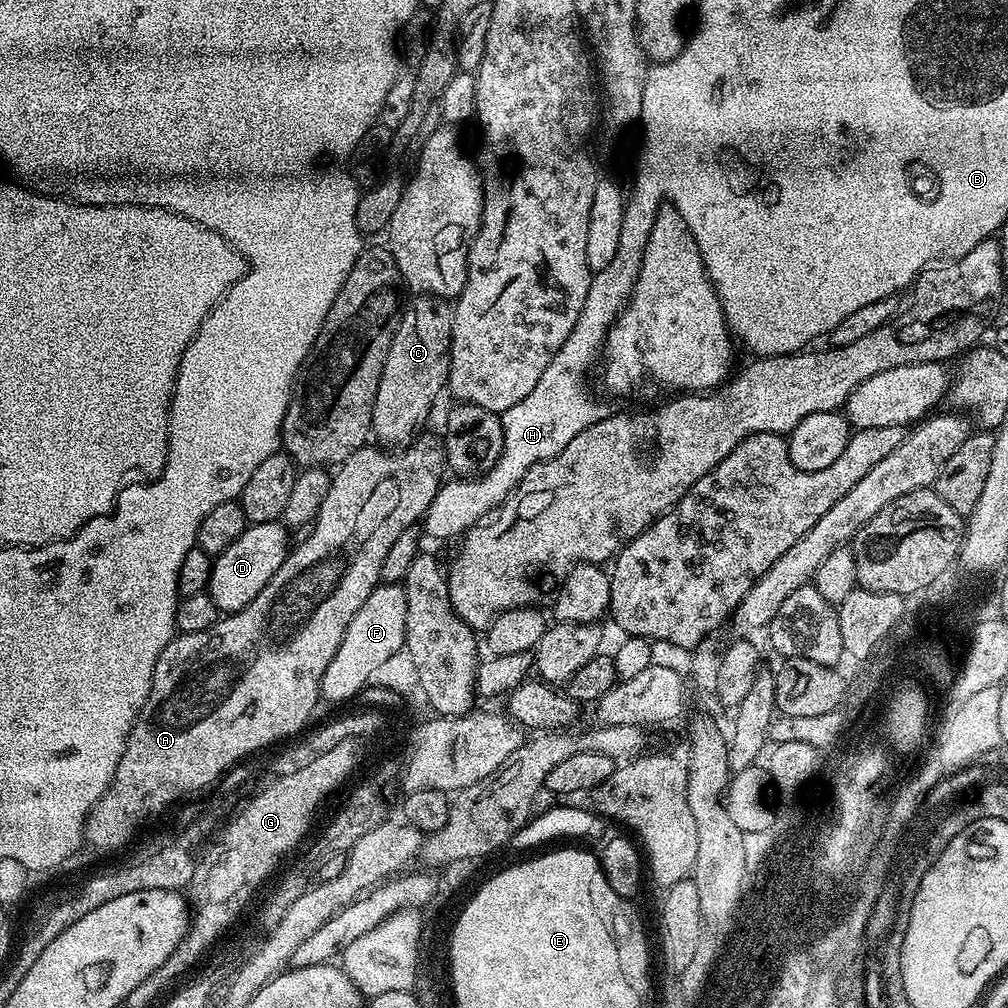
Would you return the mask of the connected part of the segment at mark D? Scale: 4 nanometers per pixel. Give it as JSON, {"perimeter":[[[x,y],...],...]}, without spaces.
{"perimeter":[[[262,522],[261,524],[248,524],[243,534],[222,554],[215,556],[212,562],[210,582],[206,589],[206,595],[216,603],[221,613],[231,614],[240,612],[278,574],[282,562],[287,558],[290,551],[290,532],[283,523]]]}

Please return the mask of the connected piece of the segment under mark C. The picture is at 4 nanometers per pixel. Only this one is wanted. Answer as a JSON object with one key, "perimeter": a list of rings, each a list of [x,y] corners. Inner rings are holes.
{"perimeter":[[[416,294],[411,297],[413,300],[407,301],[406,307],[403,309],[402,315],[399,317],[398,323],[390,337],[390,343],[388,346],[388,353],[384,359],[384,365],[382,366],[382,378],[378,382],[378,394],[376,395],[376,401],[374,402],[374,410],[372,411],[372,431],[371,435],[376,436],[381,445],[388,450],[403,450],[421,435],[425,431],[424,423],[428,420],[428,415],[432,412],[432,407],[436,404],[436,399],[440,396],[440,391],[445,391],[448,382],[448,358],[452,355],[452,314],[453,309],[449,307],[445,301],[435,296],[425,296],[423,294]]]}

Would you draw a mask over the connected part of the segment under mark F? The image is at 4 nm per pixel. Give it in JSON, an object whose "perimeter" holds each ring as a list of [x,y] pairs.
{"perimeter":[[[383,582],[358,606],[358,614],[350,618],[350,626],[346,626],[342,642],[320,679],[320,695],[325,701],[340,704],[358,695],[367,684],[369,687],[378,667],[387,664],[405,647],[406,608],[403,585]]]}

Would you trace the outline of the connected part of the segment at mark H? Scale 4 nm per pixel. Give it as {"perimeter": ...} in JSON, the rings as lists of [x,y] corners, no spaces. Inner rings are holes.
{"perimeter":[[[622,234],[610,266],[593,275],[590,290],[586,290],[582,314],[578,314],[578,322],[570,338],[562,342],[562,350],[558,350],[550,366],[542,370],[538,386],[534,386],[534,390],[530,390],[522,402],[510,406],[500,416],[500,425],[504,428],[504,448],[496,463],[479,478],[456,478],[453,479],[453,484],[445,483],[436,492],[434,502],[430,502],[422,517],[422,532],[427,539],[429,536],[432,540],[455,541],[469,528],[477,527],[485,517],[495,513],[509,499],[510,493],[518,486],[526,470],[530,470],[530,466],[562,454],[562,450],[566,450],[566,446],[570,446],[570,442],[574,442],[582,430],[610,415],[610,408],[602,401],[595,400],[590,393],[584,392],[584,379],[587,378],[592,363],[601,359],[612,321],[620,315],[621,308],[632,295],[632,286],[640,273],[643,257],[644,248],[632,246],[630,240],[626,240]]]}

